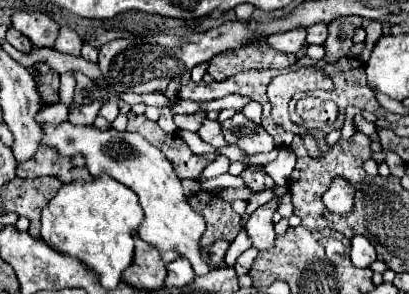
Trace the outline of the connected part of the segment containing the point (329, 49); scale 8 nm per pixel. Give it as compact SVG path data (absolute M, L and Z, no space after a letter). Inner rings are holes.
M353 16L353 22L349 22L347 18L341 18L341 20L335 20L329 24L329 36L325 40L325 60L329 62L335 62L339 60L341 56L347 56L349 54L349 48L353 46L351 38L355 34L357 28L363 26L363 20L359 16ZM345 30L347 32L347 40L339 40L339 32Z

